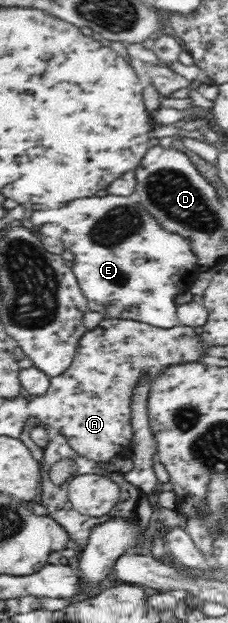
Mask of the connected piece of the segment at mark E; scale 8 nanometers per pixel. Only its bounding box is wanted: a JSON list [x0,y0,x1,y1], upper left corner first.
[30,195,202,328]

